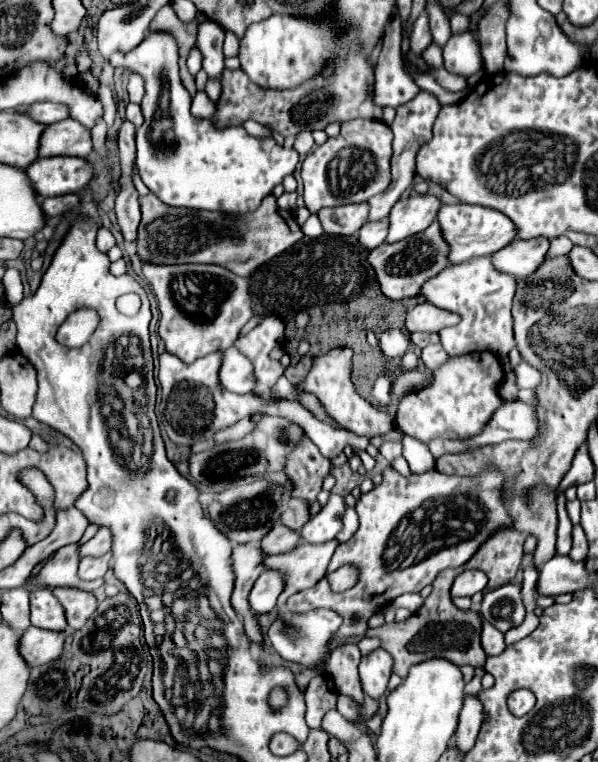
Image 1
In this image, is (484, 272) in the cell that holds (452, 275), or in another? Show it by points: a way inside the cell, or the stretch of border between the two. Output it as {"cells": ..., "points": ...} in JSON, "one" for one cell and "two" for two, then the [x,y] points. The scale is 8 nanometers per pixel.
{"cells":"one","points":[[473,266]]}

